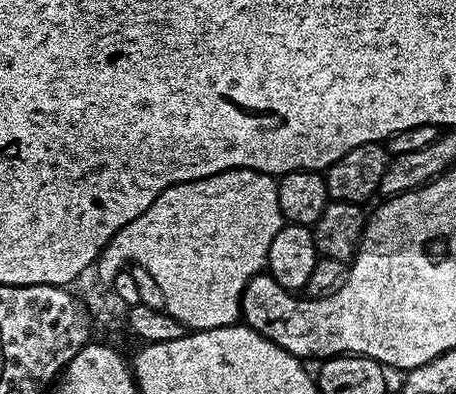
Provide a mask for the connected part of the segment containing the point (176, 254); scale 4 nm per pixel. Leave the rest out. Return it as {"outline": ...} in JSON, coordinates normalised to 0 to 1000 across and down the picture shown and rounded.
{"outline":[[[491,431],[445,457],[366,477],[314,548],[296,548],[287,569],[261,579],[239,622],[226,627],[208,668],[215,711],[230,731],[246,728],[257,693],[285,670],[309,673],[349,718],[362,794],[401,820],[408,840],[522,825],[533,741],[548,711],[583,683],[594,614],[621,571],[607,467],[601,444],[570,442],[566,431]]]}

